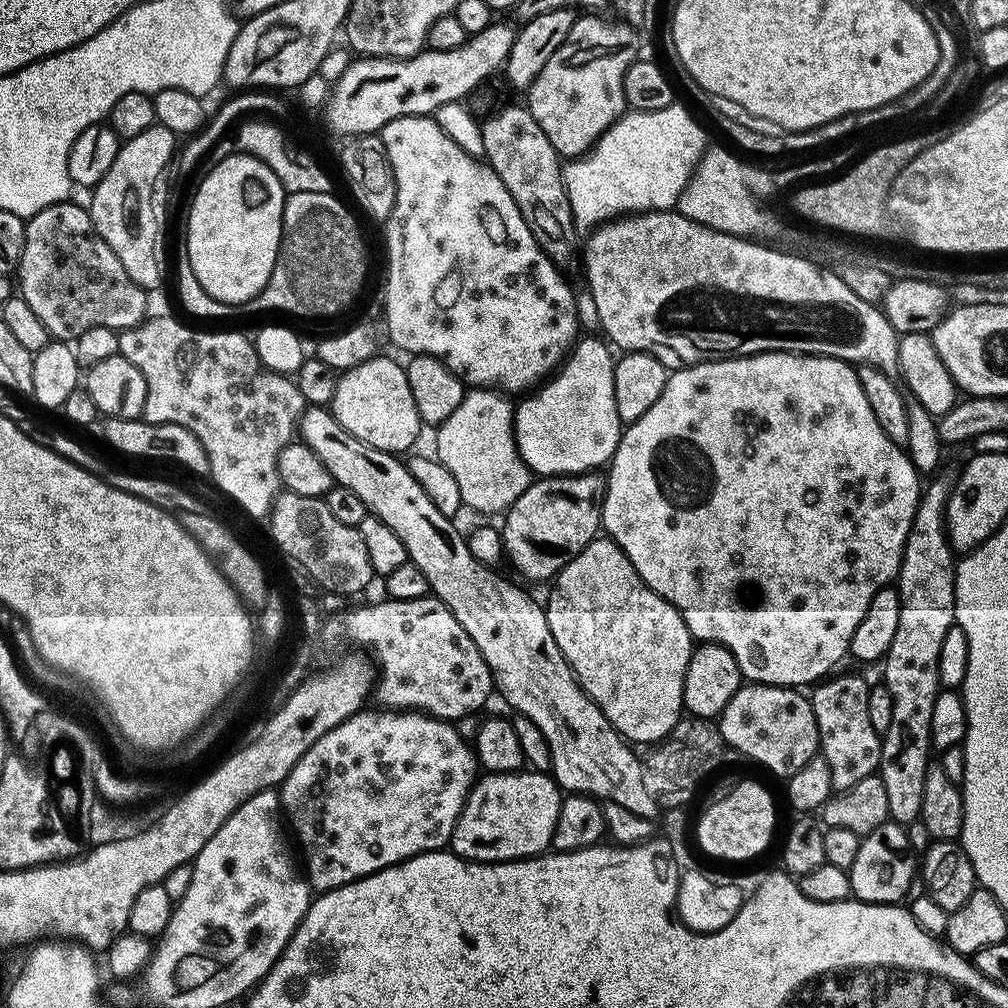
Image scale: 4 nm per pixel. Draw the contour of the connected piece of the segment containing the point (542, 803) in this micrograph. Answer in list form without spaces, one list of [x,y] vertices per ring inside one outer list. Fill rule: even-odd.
[[[521,770],[481,775],[472,785],[462,814],[452,831],[451,851],[464,860],[474,860],[478,864],[501,864],[507,860],[529,860],[532,856],[539,856],[549,851],[561,799],[560,785],[551,775],[543,772]]]

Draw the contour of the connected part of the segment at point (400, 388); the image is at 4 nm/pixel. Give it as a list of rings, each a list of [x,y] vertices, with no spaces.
[[[377,354],[371,360],[339,373],[330,411],[354,438],[362,438],[362,442],[383,452],[404,454],[419,438],[422,421],[418,406],[414,406],[414,394],[410,394],[405,365],[384,355]]]

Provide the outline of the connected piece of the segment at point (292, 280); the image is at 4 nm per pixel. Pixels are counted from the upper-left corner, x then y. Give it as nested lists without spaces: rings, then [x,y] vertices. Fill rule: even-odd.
[[[331,191],[326,192],[289,192],[284,198],[284,213],[282,214],[282,230],[280,231],[280,249],[274,262],[274,270],[266,282],[266,286],[257,296],[248,301],[247,311],[252,312],[289,312],[292,316],[336,316],[343,308],[348,308],[356,300],[356,295],[360,292],[360,287],[364,284],[364,279],[368,276],[368,252],[364,249],[364,236],[360,233],[360,224],[352,217],[352,212],[339,200],[332,196]]]

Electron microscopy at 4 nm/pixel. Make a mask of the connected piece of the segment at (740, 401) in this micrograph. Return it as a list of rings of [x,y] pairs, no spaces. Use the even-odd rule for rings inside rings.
[[[759,352],[756,356],[721,358],[677,368],[669,375],[662,394],[658,394],[658,402],[654,402],[654,406],[650,406],[650,410],[646,410],[646,414],[642,414],[642,418],[638,418],[623,429],[618,442],[618,450],[607,465],[604,499],[600,506],[600,522],[607,539],[614,541],[626,554],[626,558],[630,558],[634,570],[638,570],[642,582],[646,582],[646,586],[650,586],[650,590],[654,590],[659,596],[666,598],[666,602],[670,602],[676,607],[678,614],[682,614],[682,618],[686,622],[688,633],[693,638],[705,644],[721,644],[726,646],[726,650],[730,650],[730,654],[734,654],[734,662],[738,662],[741,677],[745,681],[757,684],[775,684],[781,688],[796,688],[804,686],[800,684],[812,686],[825,679],[833,671],[831,668],[843,656],[849,655],[850,638],[854,638],[854,630],[858,630],[858,622],[862,622],[862,618],[866,614],[866,606],[870,606],[870,598],[874,598],[874,594],[879,588],[889,587],[900,575],[900,563],[906,546],[906,538],[910,534],[914,514],[920,505],[922,476],[912,464],[907,451],[901,445],[895,444],[886,434],[886,430],[882,430],[872,409],[873,401],[868,400],[863,386],[860,385],[860,376],[852,368],[855,367],[847,360],[839,360],[833,356],[806,356],[799,352]]]

